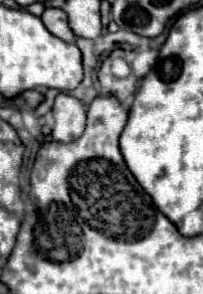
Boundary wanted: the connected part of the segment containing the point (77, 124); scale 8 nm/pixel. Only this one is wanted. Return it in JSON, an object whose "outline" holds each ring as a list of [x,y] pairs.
{"outline":[[[60,93],[54,101],[54,127],[52,127],[52,139],[68,143],[72,139],[78,139],[84,133],[86,127],[86,105],[66,93]]]}

